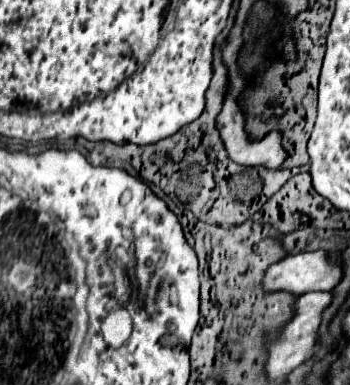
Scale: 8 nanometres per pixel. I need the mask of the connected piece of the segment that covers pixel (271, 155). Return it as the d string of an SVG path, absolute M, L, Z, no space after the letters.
M231 92L217 118L217 126L227 146L229 158L237 164L267 166L277 170L289 158L283 148L283 134L277 134L277 130L271 130L261 140L249 138L249 134L245 132L245 110L239 102L233 102Z

